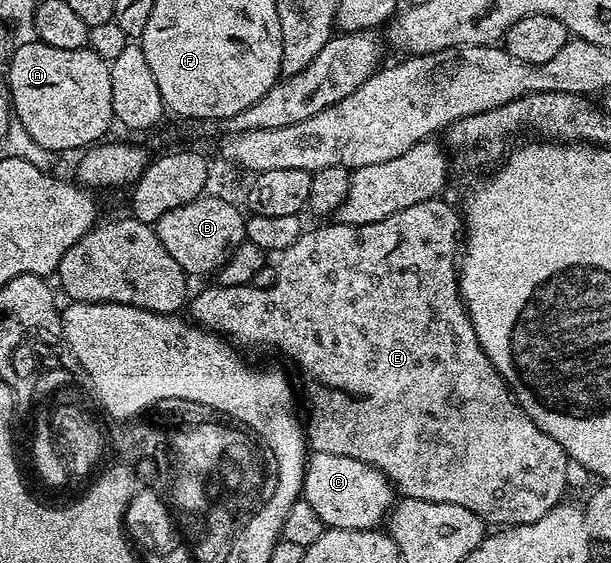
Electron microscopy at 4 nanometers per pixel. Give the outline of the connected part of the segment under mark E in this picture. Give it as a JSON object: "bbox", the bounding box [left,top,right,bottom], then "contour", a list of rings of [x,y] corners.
{"bbox":[190,198,570,526],"contour":[[[437,198],[437,199],[434,199],[434,200],[427,200],[427,201],[426,201],[426,202],[418,202],[418,206],[406,206],[406,210],[398,210],[398,214],[390,214],[390,218],[382,218],[382,222],[370,222],[370,223],[369,223],[369,224],[341,224],[341,223],[339,223],[339,222],[333,222],[333,224],[326,224],[326,223],[330,223],[330,222],[324,222],[324,223],[321,223],[321,224],[324,224],[324,225],[322,225],[322,226],[321,226],[321,228],[312,228],[312,229],[310,229],[310,230],[309,230],[309,232],[308,232],[308,229],[307,229],[307,230],[304,230],[304,231],[301,231],[301,233],[300,233],[300,237],[299,237],[299,238],[298,238],[298,242],[294,242],[294,246],[290,246],[290,247],[289,247],[289,248],[288,248],[288,249],[286,249],[286,250],[285,250],[285,252],[283,252],[283,253],[282,253],[282,255],[281,255],[281,256],[280,256],[280,257],[279,257],[279,260],[278,260],[278,271],[277,271],[277,274],[276,274],[276,281],[275,281],[275,282],[274,282],[274,286],[270,286],[270,287],[269,287],[269,288],[259,288],[259,287],[258,287],[258,285],[256,285],[256,284],[253,284],[253,283],[250,283],[250,284],[243,284],[243,285],[242,285],[242,286],[222,286],[222,285],[221,285],[221,284],[217,284],[217,283],[213,283],[213,284],[212,284],[212,285],[211,285],[211,287],[212,287],[212,288],[204,288],[204,289],[202,289],[202,290],[201,290],[201,292],[200,292],[200,293],[198,293],[198,294],[197,294],[197,296],[196,296],[196,293],[195,293],[195,295],[193,295],[193,296],[192,296],[192,297],[191,297],[191,300],[190,300],[190,309],[191,309],[191,308],[192,308],[192,313],[190,313],[190,316],[191,316],[191,319],[192,319],[192,320],[193,320],[193,321],[195,321],[195,323],[197,323],[197,324],[199,324],[199,325],[201,325],[201,326],[203,326],[203,327],[205,327],[205,328],[207,328],[207,329],[209,329],[209,330],[215,330],[215,331],[217,331],[217,332],[219,332],[219,333],[221,333],[221,334],[227,334],[227,335],[228,335],[228,336],[229,336],[229,337],[231,337],[231,339],[232,339],[232,340],[233,340],[233,341],[236,341],[236,340],[241,340],[241,342],[242,342],[242,343],[244,343],[244,344],[265,344],[265,346],[266,346],[266,347],[268,347],[268,348],[280,348],[280,352],[281,352],[281,354],[282,354],[282,355],[284,355],[284,356],[285,356],[285,358],[286,358],[286,359],[288,359],[288,360],[293,360],[293,362],[294,362],[294,363],[296,363],[296,368],[297,368],[297,370],[298,370],[298,371],[300,371],[300,376],[301,376],[301,378],[302,378],[302,379],[304,379],[304,396],[305,396],[305,398],[306,398],[306,399],[308,399],[308,420],[307,420],[307,416],[306,416],[306,439],[307,439],[307,441],[308,441],[308,447],[309,447],[309,449],[311,449],[311,451],[312,451],[312,452],[321,452],[321,453],[322,453],[322,454],[342,454],[342,455],[343,455],[343,456],[345,456],[345,457],[346,457],[346,458],[358,458],[358,460],[359,460],[359,461],[360,461],[360,462],[366,462],[366,463],[367,463],[367,464],[372,464],[372,465],[373,465],[373,466],[374,466],[374,467],[375,467],[375,468],[377,468],[377,469],[378,469],[378,470],[382,470],[382,474],[386,474],[386,475],[387,475],[387,476],[388,476],[388,480],[389,480],[389,481],[390,481],[390,483],[391,483],[391,484],[392,484],[392,487],[393,487],[393,489],[395,489],[395,491],[396,491],[396,492],[397,492],[397,493],[399,493],[399,495],[400,495],[400,496],[401,496],[401,497],[405,497],[405,496],[409,496],[409,497],[410,497],[410,498],[418,498],[418,499],[419,499],[419,500],[425,500],[425,501],[426,501],[426,502],[454,502],[454,506],[466,506],[466,510],[474,510],[474,514],[478,514],[478,518],[482,518],[482,519],[483,519],[483,520],[484,520],[484,523],[485,523],[485,525],[488,525],[488,526],[511,526],[511,525],[514,525],[514,524],[525,524],[525,523],[526,523],[526,522],[538,522],[538,518],[542,518],[542,517],[543,517],[543,516],[544,516],[544,515],[545,515],[545,514],[547,514],[547,513],[548,513],[548,512],[549,512],[549,510],[551,510],[551,508],[552,508],[552,507],[554,507],[554,505],[555,505],[555,504],[558,504],[558,503],[561,503],[561,501],[563,501],[563,500],[564,500],[564,499],[565,499],[565,496],[564,496],[564,487],[566,487],[566,486],[567,486],[567,484],[568,484],[568,467],[570,467],[570,461],[569,461],[569,459],[568,459],[568,455],[567,455],[567,454],[565,454],[565,452],[564,452],[564,451],[563,451],[563,450],[562,450],[562,446],[561,446],[561,445],[560,445],[560,443],[558,443],[558,442],[557,442],[557,441],[556,441],[556,440],[555,440],[555,439],[554,439],[554,438],[550,438],[550,434],[546,434],[546,433],[545,433],[545,432],[544,432],[544,431],[542,431],[542,429],[541,429],[541,428],[540,428],[540,427],[539,427],[539,426],[538,426],[538,425],[536,425],[536,423],[534,423],[534,422],[533,422],[533,420],[532,420],[532,419],[530,419],[530,418],[529,418],[529,416],[528,416],[528,415],[527,415],[527,414],[525,414],[525,413],[524,413],[524,411],[523,411],[523,410],[521,410],[521,409],[520,409],[520,408],[519,408],[519,407],[518,407],[518,406],[517,406],[517,405],[516,405],[516,402],[515,402],[515,400],[513,400],[513,399],[512,399],[512,392],[511,392],[511,391],[510,391],[510,390],[509,390],[509,388],[508,388],[508,384],[507,384],[507,383],[505,383],[505,381],[504,381],[504,380],[503,380],[503,379],[501,379],[501,377],[500,377],[500,375],[499,375],[499,374],[498,374],[498,372],[497,372],[497,371],[496,371],[496,370],[494,370],[494,366],[493,366],[493,365],[492,365],[492,363],[491,363],[491,362],[490,362],[490,360],[489,360],[489,359],[488,359],[488,358],[486,358],[486,354],[485,354],[485,353],[484,353],[484,351],[483,351],[483,350],[482,350],[482,346],[481,346],[481,345],[480,345],[480,343],[479,343],[479,342],[478,342],[478,334],[474,334],[474,326],[473,326],[473,325],[472,325],[472,323],[471,323],[471,322],[470,322],[470,318],[469,318],[469,317],[468,317],[468,310],[467,310],[467,308],[465,308],[465,307],[464,307],[464,299],[463,299],[463,298],[462,298],[462,297],[460,297],[460,282],[459,282],[459,279],[458,279],[458,253],[459,253],[459,252],[460,252],[460,251],[461,251],[461,248],[462,248],[462,216],[461,216],[461,213],[460,213],[460,212],[459,212],[459,211],[457,211],[457,209],[456,209],[456,212],[455,212],[455,210],[454,210],[454,209],[452,209],[452,208],[451,208],[451,206],[450,206],[450,205],[448,205],[448,204],[447,204],[447,202],[446,202],[446,201],[444,201],[444,198]]]}

